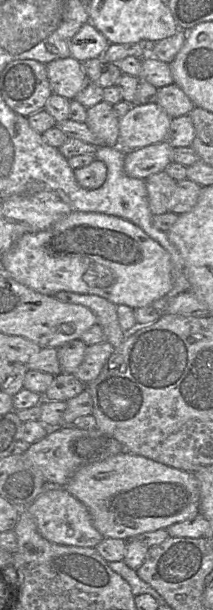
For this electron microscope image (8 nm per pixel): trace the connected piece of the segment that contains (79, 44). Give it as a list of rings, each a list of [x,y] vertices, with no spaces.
[[[87,22],[72,37],[70,55],[78,61],[101,58],[109,44],[106,37],[91,22]]]

